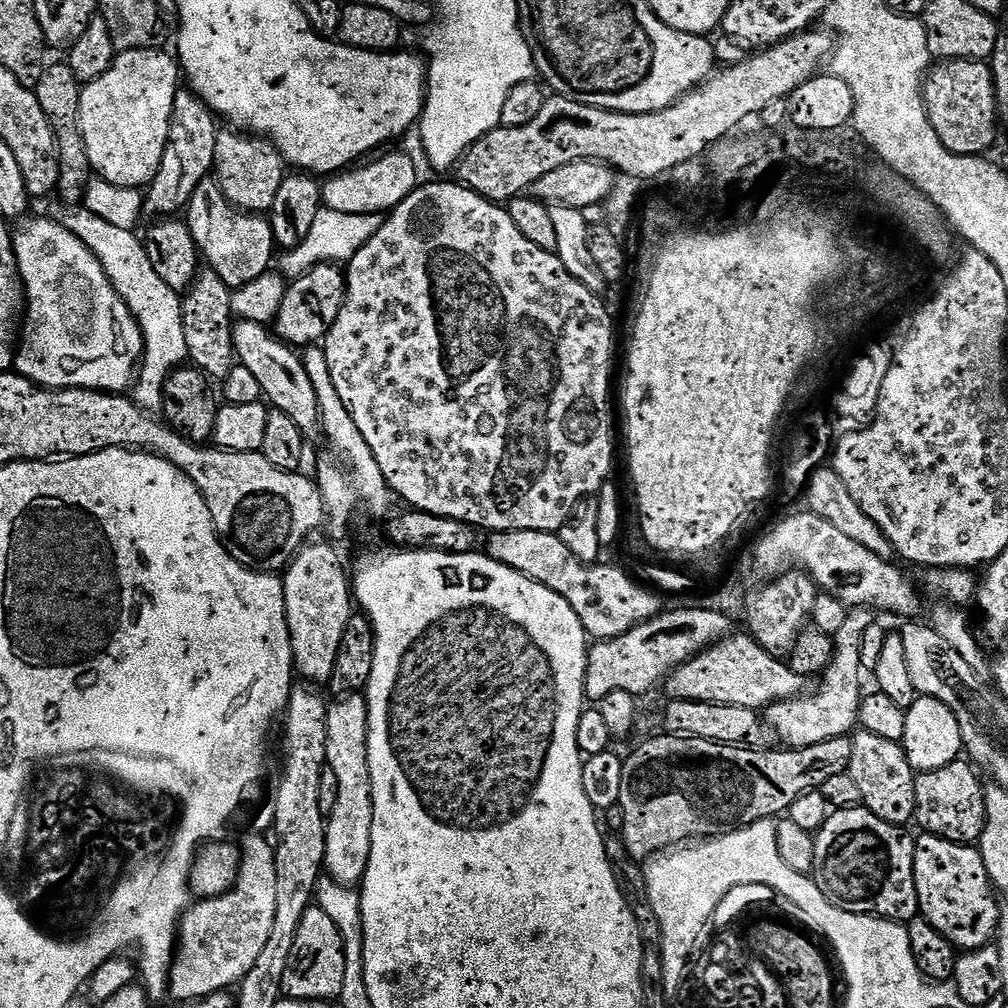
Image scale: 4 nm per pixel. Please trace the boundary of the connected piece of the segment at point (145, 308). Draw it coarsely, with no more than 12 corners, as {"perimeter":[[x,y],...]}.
{"perimeter":[[85,206],[54,219],[96,255],[134,314],[144,355],[136,403],[163,405],[186,360],[181,297],[135,231]]}

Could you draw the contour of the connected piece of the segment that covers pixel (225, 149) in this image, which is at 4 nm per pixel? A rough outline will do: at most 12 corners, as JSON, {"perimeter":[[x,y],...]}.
{"perimeter":[[217,131],[214,179],[229,204],[267,214],[286,175],[267,139]]}

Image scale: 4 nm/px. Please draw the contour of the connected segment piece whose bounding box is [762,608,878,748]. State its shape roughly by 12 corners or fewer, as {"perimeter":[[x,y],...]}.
{"perimeter":[[852,608],[834,634],[824,685],[763,709],[789,748],[814,746],[857,727],[860,647],[877,623]]}

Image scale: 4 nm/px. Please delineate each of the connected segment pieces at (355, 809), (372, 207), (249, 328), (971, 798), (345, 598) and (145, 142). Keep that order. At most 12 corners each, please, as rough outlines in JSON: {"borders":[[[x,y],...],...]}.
{"borders":[[[337,699],[326,766],[338,794],[324,867],[337,884],[366,874],[374,822],[368,702]],[[388,154],[323,183],[325,207],[384,214],[420,182],[413,158]],[[265,325],[233,327],[239,367],[263,399],[319,433],[318,398],[301,357]],[[961,758],[916,777],[915,823],[955,844],[984,832],[985,785]],[[328,542],[283,573],[297,673],[327,685],[354,615]],[[119,53],[83,85],[93,173],[139,190],[162,166],[177,57]]]}

